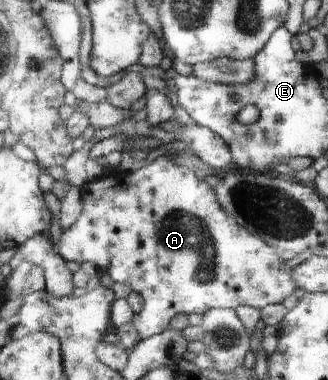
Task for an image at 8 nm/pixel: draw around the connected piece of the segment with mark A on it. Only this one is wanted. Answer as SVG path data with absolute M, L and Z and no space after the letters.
M156 160L128 176L122 172L108 176L108 180L98 180L84 188L84 196L86 210L76 226L64 234L60 252L66 260L100 264L102 270L112 274L115 282L130 286L132 291L144 297L145 308L135 318L138 340L165 333L171 328L172 320L182 312L206 314L212 308L240 308L246 304L266 308L274 302L284 302L300 288L294 280L294 270L284 266L284 258L276 248L248 232L232 214L228 214L220 204L216 190L206 180L200 180L194 170L172 160Z

